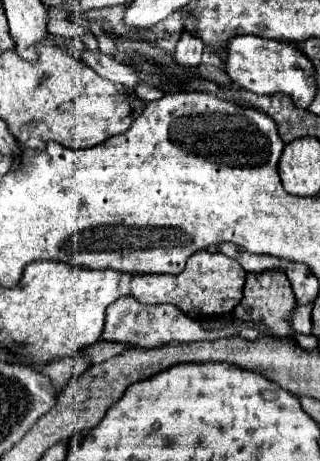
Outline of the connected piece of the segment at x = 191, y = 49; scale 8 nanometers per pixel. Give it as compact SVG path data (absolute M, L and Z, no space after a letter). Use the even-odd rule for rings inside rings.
M183 30L177 50L175 50L175 58L179 64L183 66L197 66L201 62L201 54L203 54L205 42L197 36L189 36L187 30Z

